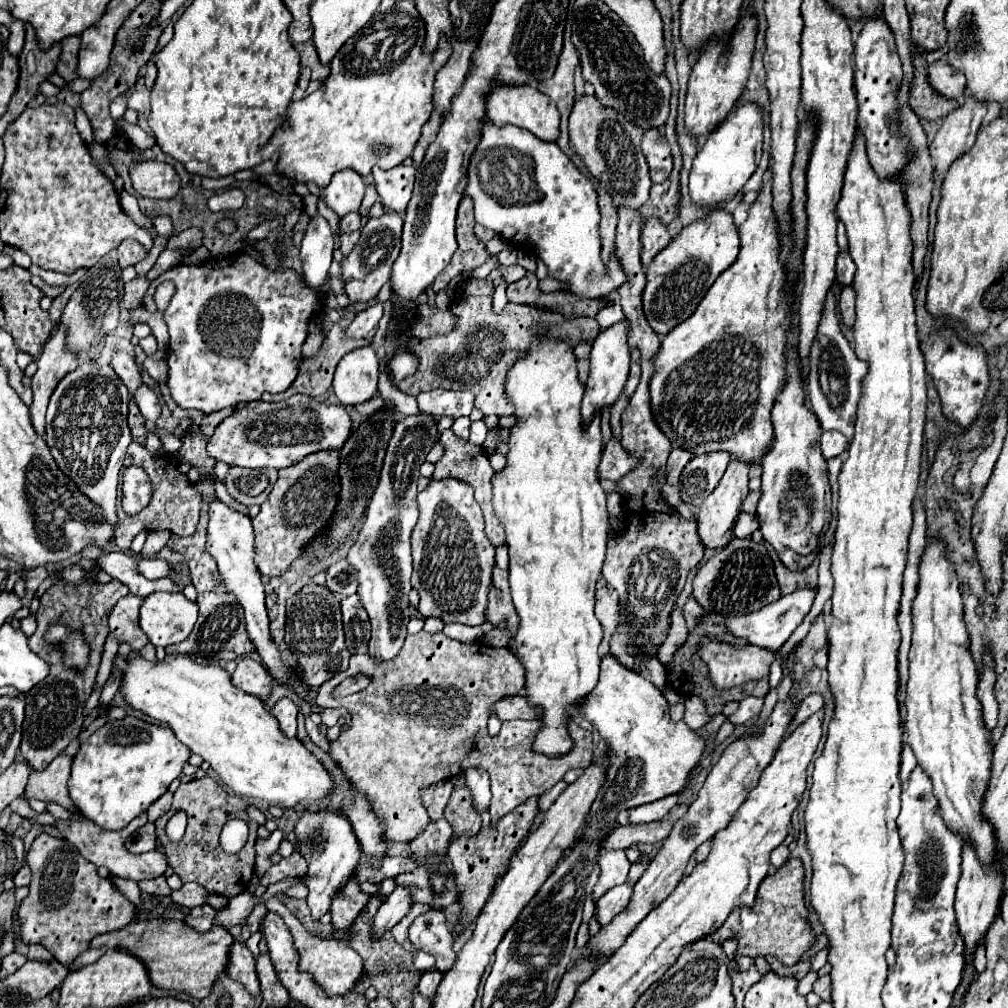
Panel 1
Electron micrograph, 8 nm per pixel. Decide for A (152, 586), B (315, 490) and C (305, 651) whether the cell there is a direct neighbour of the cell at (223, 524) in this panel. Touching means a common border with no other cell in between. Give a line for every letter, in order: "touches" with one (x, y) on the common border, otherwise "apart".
A: apart
B: touches (253, 549)
C: touches (303, 675)

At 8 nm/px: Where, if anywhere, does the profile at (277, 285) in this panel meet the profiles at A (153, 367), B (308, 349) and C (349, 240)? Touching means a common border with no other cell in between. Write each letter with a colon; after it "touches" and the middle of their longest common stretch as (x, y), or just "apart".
A: touches (166, 366)
B: touches (302, 345)
C: apart

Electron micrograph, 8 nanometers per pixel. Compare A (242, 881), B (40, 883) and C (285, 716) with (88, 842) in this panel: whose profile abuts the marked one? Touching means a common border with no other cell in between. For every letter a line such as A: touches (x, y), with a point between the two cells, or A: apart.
A: touches (166, 858)
B: touches (79, 851)
C: apart

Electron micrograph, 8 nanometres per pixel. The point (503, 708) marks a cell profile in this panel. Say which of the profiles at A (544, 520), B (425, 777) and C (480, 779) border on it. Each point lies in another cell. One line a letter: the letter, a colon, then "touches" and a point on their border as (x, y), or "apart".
A: touches (532, 705)
B: touches (521, 720)
C: apart

